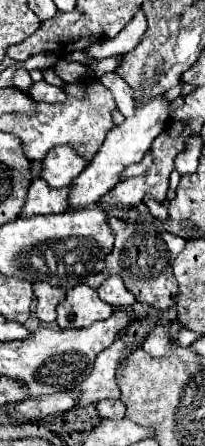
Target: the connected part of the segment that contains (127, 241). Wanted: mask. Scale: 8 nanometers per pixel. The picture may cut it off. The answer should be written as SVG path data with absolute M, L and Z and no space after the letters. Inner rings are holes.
M107 217L115 231L115 247L113 251L103 259L103 271L97 271L95 275L87 275L85 283L91 287L99 287L103 279L109 275L121 275L125 279L125 285L129 291L137 297L137 301L143 301L147 305L153 305L157 309L169 309L175 303L177 295L177 281L171 271L173 259L179 255L179 251L185 247L185 239L171 235L161 225L155 227L123 227L123 219Z

